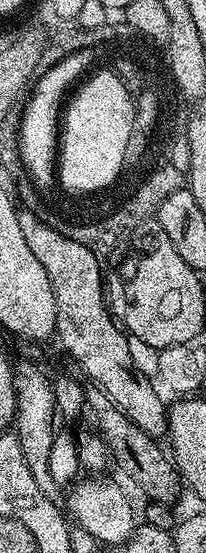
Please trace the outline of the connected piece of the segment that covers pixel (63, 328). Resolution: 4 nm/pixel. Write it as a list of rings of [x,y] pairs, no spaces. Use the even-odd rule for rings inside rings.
[[[23,210],[19,213],[22,235],[33,250],[34,257],[45,266],[56,299],[57,340],[79,363],[90,383],[101,389],[124,412],[125,417],[154,438],[167,434],[165,403],[154,388],[152,377],[141,374],[133,366],[129,355],[128,333],[111,317],[107,300],[103,297],[103,272],[99,269],[97,252],[73,238],[67,238],[57,228],[49,226],[41,217]]]

